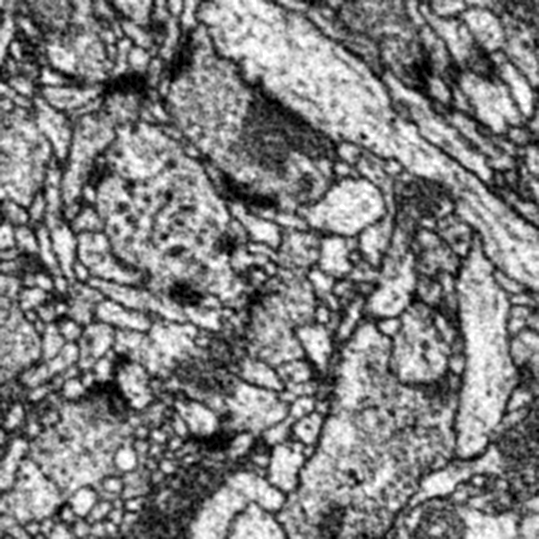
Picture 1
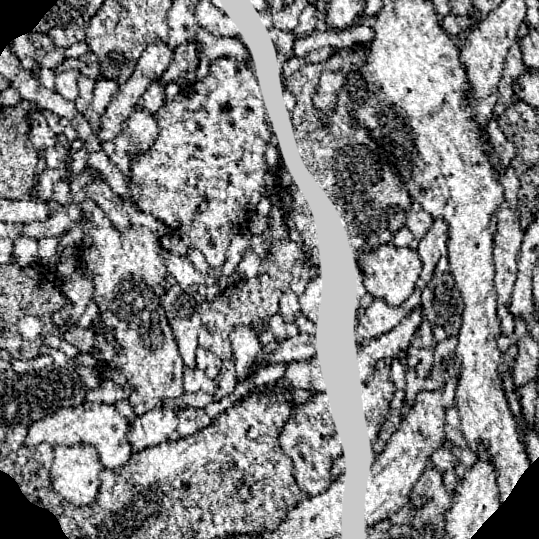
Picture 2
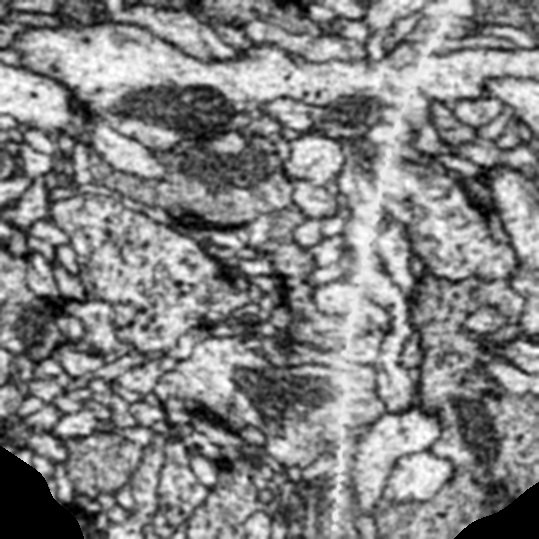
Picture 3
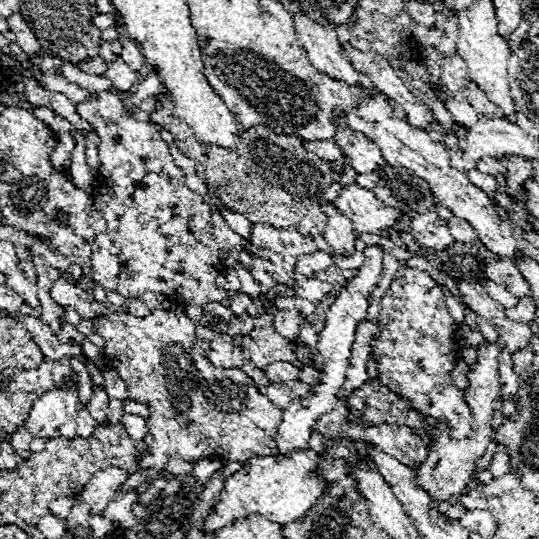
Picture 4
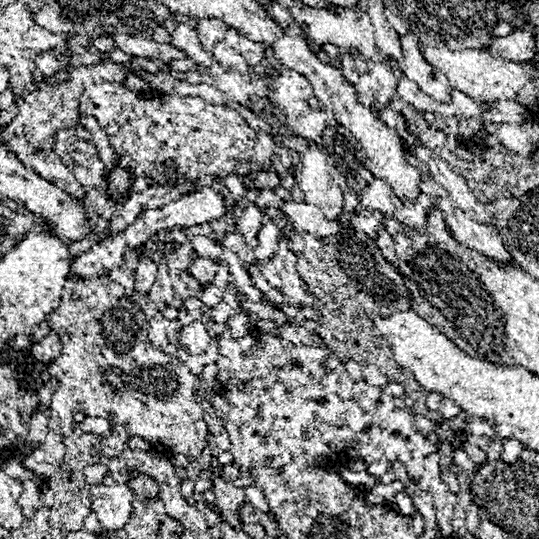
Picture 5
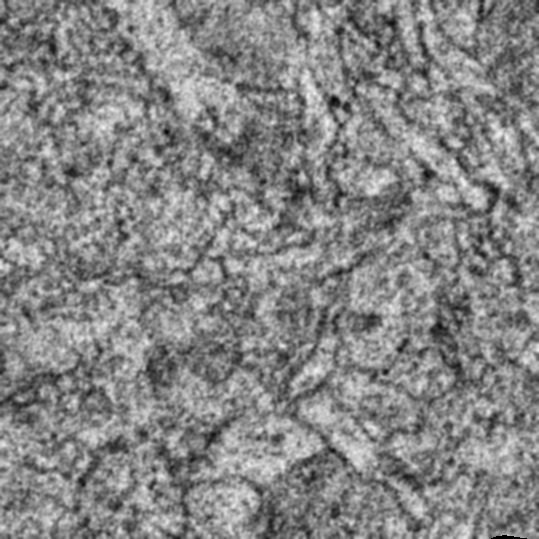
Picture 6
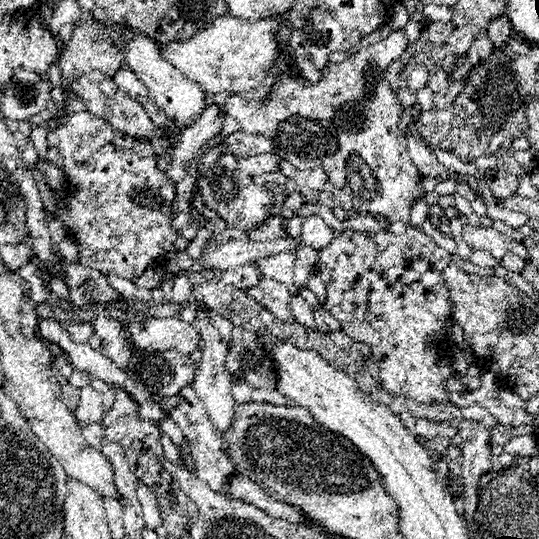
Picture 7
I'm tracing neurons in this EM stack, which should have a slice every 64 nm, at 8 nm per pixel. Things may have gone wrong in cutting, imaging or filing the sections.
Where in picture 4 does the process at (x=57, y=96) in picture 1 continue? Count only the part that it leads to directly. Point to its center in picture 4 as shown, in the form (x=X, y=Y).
(x=158, y=237)

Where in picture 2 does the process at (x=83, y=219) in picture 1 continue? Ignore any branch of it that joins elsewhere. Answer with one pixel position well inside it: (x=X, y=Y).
(x=154, y=98)

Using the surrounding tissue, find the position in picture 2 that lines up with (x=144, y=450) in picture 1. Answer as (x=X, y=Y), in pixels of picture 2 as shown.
(x=52, y=330)

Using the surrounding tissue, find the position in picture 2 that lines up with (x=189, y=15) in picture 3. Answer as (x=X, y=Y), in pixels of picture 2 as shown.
(x=491, y=108)

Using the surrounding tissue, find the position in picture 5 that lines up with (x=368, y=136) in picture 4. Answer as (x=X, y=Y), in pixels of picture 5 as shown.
(x=393, y=191)

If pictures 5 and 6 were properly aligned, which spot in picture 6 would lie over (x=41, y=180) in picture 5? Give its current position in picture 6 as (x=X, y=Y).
(x=365, y=439)

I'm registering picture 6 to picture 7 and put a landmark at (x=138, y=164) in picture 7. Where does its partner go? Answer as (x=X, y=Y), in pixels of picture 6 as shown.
(x=366, y=354)

